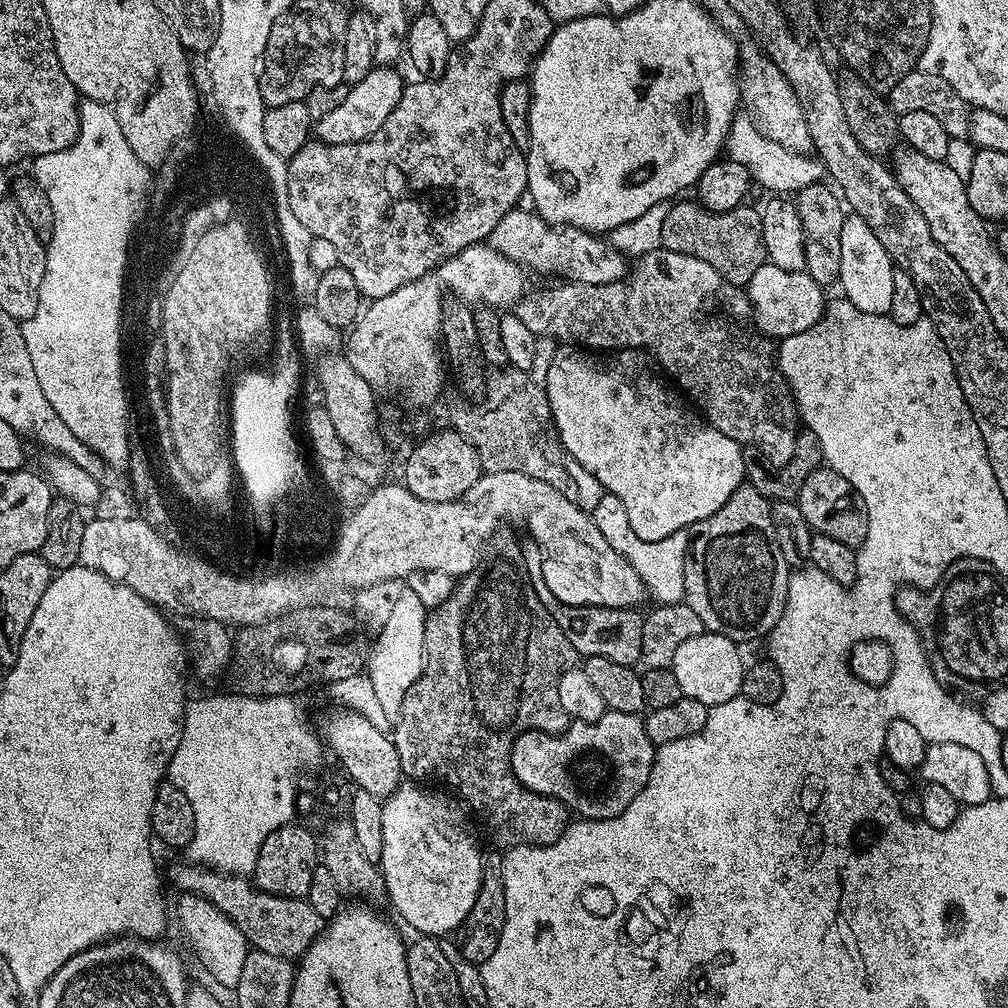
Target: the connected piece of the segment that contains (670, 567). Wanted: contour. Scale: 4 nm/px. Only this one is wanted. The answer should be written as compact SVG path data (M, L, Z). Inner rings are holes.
M603 493L598 506L591 511L591 518L598 526L602 536L610 546L630 562L642 578L644 591L649 597L656 599L657 605L678 604L684 599L684 563L688 557L689 535L684 532L676 532L674 535L667 535L658 542L646 543L638 534L629 527L629 518L626 517L626 508L622 505L621 499L616 495Z

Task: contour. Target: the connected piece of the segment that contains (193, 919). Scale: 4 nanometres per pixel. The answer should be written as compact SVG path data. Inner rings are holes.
M181 895L180 905L174 908L174 916L180 919L180 928L186 939L192 943L196 956L202 967L208 971L213 985L221 984L228 990L238 986L238 978L242 978L242 969L250 951L250 945L242 931L206 897L198 895ZM216 983L216 984L215 984Z

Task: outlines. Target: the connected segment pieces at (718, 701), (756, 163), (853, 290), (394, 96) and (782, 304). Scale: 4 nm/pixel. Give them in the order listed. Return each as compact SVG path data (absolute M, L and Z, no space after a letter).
M705 632L682 642L674 654L672 673L678 681L681 695L694 698L708 707L722 705L740 695L745 661L742 662L739 645L724 635Z
M746 112L737 113L732 120L724 152L727 159L746 166L753 181L761 183L772 194L796 194L806 186L821 181L826 174L824 164L817 157L792 151L766 138Z
M856 213L847 215L842 224L841 233L841 263L839 285L842 286L845 299L849 300L866 314L878 314L879 316L887 315L890 310L891 299L894 296L894 278L893 270L895 264L889 257L889 252L882 246L882 242L875 237L873 230L866 224L861 216Z
M375 66L361 81L351 85L342 106L335 108L331 114L326 114L326 118L315 121L315 139L324 144L353 144L367 136L373 136L378 126L390 118L394 106L398 106L404 93L406 80L396 70L392 66Z
M765 263L754 270L754 278L746 286L748 300L752 303L752 318L765 336L783 338L810 330L824 316L825 289L806 271L791 272Z

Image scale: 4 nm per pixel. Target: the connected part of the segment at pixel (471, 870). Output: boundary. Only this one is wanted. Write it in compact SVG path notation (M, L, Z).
M402 782L383 801L384 809L382 810L382 858L379 862L379 869L384 873L384 891L386 893L387 903L392 903L392 908L416 931L416 934L423 934L428 938L444 938L449 934L455 933L460 924L470 914L471 908L474 907L474 898L478 898L480 883L484 877L484 856L480 848L476 845L476 840L472 837L472 832L468 829L468 824L464 821L464 816L452 804L447 804L440 796L435 796L435 791L429 790L425 785L415 782Z

